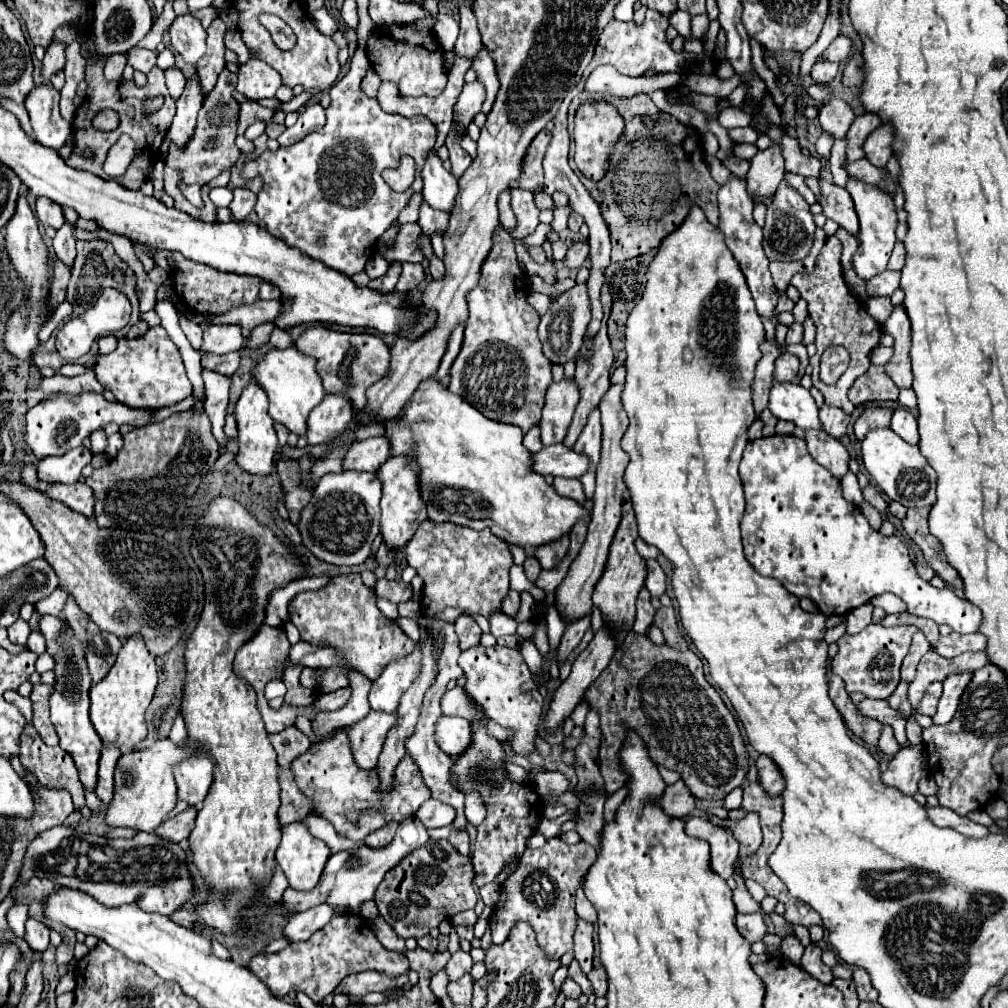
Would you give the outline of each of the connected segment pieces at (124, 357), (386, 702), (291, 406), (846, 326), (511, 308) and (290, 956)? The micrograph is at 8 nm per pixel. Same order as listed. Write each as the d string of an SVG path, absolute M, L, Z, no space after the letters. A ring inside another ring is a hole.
M162 326L150 328L144 338L120 338L118 348L112 354L98 358L94 372L100 384L104 384L104 388L110 390L120 404L130 408L158 410L178 404L192 394L192 384L186 376L182 356Z
M420 644L414 650L398 660L392 660L378 680L372 682L370 690L370 708L394 712L398 708L400 696L416 682L422 668L422 648Z
M274 348L262 360L258 360L252 374L254 380L266 390L270 398L270 416L274 418L274 422L284 424L296 436L306 436L308 414L324 398L324 386L320 374L316 372L316 360L312 356L298 352L296 348L286 350Z
M830 236L826 238L826 244L818 256L818 264L816 264L816 270L812 274L796 274L792 278L792 286L798 288L800 296L804 300L808 300L808 312L810 312L810 318L814 320L816 324L816 354L810 358L810 366L814 368L812 370L812 382L814 386L822 392L826 404L830 406L838 406L842 408L846 414L850 414L854 410L854 404L848 400L848 388L852 386L852 382L864 374L868 368L870 368L870 354L874 348L880 346L880 336L882 336L882 326L880 322L876 322L866 310L864 310L864 304L850 292L846 280L844 280L844 272L842 272L842 264L840 264L840 256L842 256L842 244L836 236ZM842 344L844 348L848 348L850 352L850 366L848 370L842 374L842 378L832 384L832 386L826 386L820 376L818 376L818 362L820 362L820 356L822 352L828 348L828 346L838 346Z
M500 226L494 246L484 262L480 284L468 292L468 322L462 350L450 368L448 390L468 400L490 420L520 426L528 432L540 422L546 388L552 382L552 362L542 354L538 340L538 312L528 304L528 274L516 258L514 238Z
M336 914L320 932L314 932L308 940L294 942L274 954L254 956L248 964L248 970L256 974L276 998L284 998L290 992L304 992L318 1004L328 994L332 994L344 978L352 974L378 970L388 976L398 976L408 972L408 960L404 952L384 948L370 928L370 922L360 914Z

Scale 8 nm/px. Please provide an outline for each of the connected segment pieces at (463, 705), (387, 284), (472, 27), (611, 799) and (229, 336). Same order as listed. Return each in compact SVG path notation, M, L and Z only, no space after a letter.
M456 686L450 690L450 696L442 696L442 712L448 714L448 716L464 716L466 720L472 720L474 714L472 714L472 708L470 706L470 700L468 696L464 694L462 686Z
M396 262L396 264L390 264L388 272L386 272L382 278L372 280L368 286L370 286L372 290L378 290L378 292L382 292L382 294L388 294L388 292L394 292L396 282L398 282L398 276L400 276L400 264Z
M458 2L460 10L460 36L456 40L454 52L460 58L474 60L476 54L482 50L482 36L476 26L476 18L472 16L472 2Z
M622 787L620 790L610 793L607 797L607 800L604 805L604 820L609 822L614 820L614 816L618 807L624 801L628 794L628 789L626 787Z
M216 324L204 332L204 344L200 352L224 354L224 352L240 350L242 344L244 344L244 336L240 324Z

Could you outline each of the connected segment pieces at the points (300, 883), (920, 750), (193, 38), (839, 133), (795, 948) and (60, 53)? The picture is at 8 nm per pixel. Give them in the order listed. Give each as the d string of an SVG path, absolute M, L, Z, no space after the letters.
M300 822L282 826L282 842L276 850L276 862L296 892L310 892L324 870L330 848L314 838Z
M922 744L900 746L888 770L882 774L882 782L894 788L900 788L908 796L914 796L918 790L920 778L926 774L928 774L926 748Z
M190 12L176 16L168 32L174 54L180 54L186 62L194 64L200 60L200 56L204 56L206 30Z
M832 99L820 108L818 118L824 130L832 132L836 138L844 138L850 124L855 120L855 114L846 102Z
M786 936L784 940L782 940L782 952L784 952L784 956L788 958L788 960L792 960L796 966L800 966L800 958L802 958L802 954L804 954L804 946L800 944L800 940L796 938L796 936Z
M52 42L46 50L46 56L42 60L42 78L50 80L58 70L64 68L64 44Z

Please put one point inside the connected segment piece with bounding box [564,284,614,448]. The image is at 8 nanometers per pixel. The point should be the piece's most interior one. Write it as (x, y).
(592, 372)

